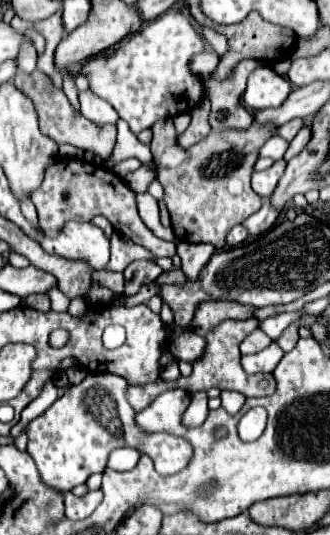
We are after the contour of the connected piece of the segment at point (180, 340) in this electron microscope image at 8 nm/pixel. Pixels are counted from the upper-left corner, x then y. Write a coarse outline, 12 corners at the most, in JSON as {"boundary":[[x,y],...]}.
{"boundary":[[185,330],[168,350],[193,363],[202,356],[203,337]]}

